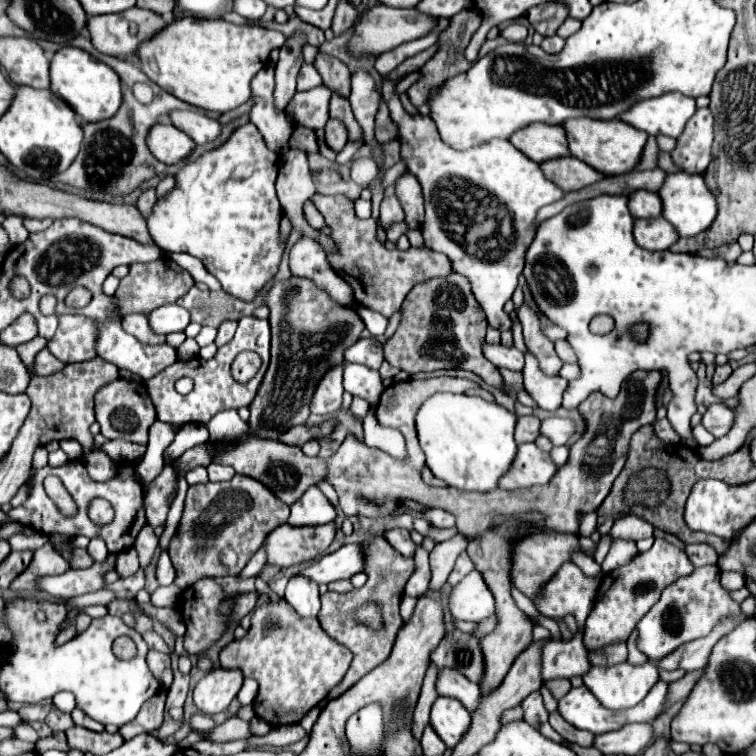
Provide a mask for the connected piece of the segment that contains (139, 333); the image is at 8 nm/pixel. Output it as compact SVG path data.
M132 314L128 318L124 318L122 328L132 334L134 338L138 338L144 344L164 344L164 336L156 336L150 328L148 328L148 318L144 314Z

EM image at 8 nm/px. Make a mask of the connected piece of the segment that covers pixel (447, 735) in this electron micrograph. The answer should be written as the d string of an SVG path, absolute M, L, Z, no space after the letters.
M436 698L432 704L430 726L442 738L448 748L454 748L460 742L460 736L468 730L470 712L456 698Z

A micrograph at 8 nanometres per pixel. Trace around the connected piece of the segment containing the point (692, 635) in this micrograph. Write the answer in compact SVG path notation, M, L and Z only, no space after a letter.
M716 564L694 568L692 574L664 588L662 598L638 622L638 648L644 650L650 660L662 660L664 656L672 654L678 646L706 636L722 616L738 612L740 606L720 586L720 568Z

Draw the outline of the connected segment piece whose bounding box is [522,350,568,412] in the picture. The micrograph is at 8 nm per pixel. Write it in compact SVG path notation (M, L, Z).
M526 350L526 366L522 370L524 374L524 386L526 392L538 402L544 410L558 410L562 404L562 394L568 386L568 382L562 376L544 376L544 372L538 366L536 356Z

